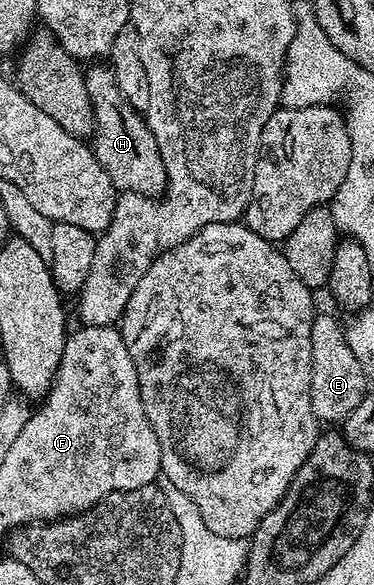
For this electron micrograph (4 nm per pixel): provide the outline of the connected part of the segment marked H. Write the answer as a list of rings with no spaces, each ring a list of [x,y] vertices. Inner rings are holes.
[[[93,65],[84,72],[87,92],[93,106],[93,134],[91,146],[93,156],[99,165],[111,177],[118,192],[139,193],[150,197],[161,197],[167,186],[167,173],[163,165],[163,157],[159,153],[159,145],[155,145],[155,137],[149,124],[145,122],[142,112],[137,111],[123,97],[119,85],[115,81],[115,73],[108,65]]]

